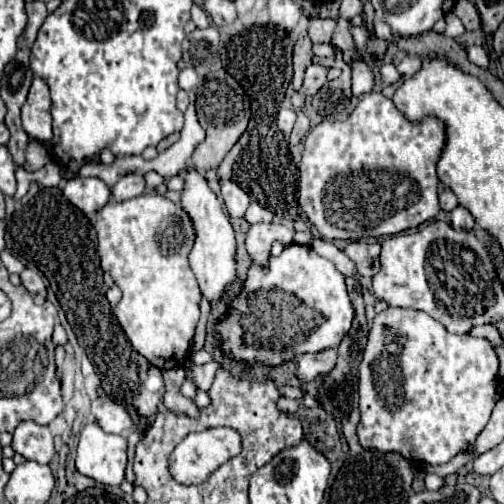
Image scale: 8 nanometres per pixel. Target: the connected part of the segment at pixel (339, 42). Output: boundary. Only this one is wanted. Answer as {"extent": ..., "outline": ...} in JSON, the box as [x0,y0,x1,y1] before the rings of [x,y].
{"extent":[331,20,353,52],"outline":[[[339,20],[339,22],[337,22],[337,28],[335,28],[335,32],[333,32],[331,44],[333,44],[339,52],[347,52],[347,50],[353,46],[353,38],[351,38],[349,26],[351,26],[349,20]]]}

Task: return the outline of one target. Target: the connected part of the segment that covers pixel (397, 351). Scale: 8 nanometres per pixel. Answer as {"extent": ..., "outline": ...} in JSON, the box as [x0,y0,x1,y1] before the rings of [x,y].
{"extent":[357,308,499,464],"outline":[[[387,308],[373,320],[359,372],[361,422],[357,434],[361,444],[381,452],[395,450],[413,462],[447,464],[453,456],[473,444],[477,434],[485,428],[491,410],[499,400],[497,370],[499,360],[485,338],[449,334],[441,322],[421,310]]]}

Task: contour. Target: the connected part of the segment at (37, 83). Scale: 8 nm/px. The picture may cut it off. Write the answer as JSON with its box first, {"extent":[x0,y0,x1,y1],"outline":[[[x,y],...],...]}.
{"extent":[21,78,53,142],"outline":[[[33,78],[27,102],[21,108],[21,120],[23,120],[23,130],[31,138],[39,142],[49,142],[53,138],[49,86],[41,78]]]}

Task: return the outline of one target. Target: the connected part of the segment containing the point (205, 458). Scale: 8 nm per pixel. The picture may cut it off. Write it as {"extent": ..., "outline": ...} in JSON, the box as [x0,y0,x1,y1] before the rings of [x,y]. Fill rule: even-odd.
{"extent":[169,428,241,486],"outline":[[[211,428],[203,432],[189,434],[169,456],[169,472],[175,482],[191,486],[205,482],[221,464],[241,452],[241,434],[233,428]]]}

